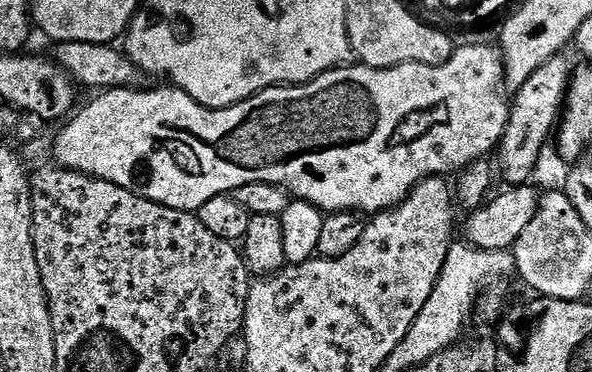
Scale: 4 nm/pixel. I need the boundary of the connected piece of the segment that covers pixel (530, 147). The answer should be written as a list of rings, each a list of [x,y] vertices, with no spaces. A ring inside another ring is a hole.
[[[558,53],[550,60],[546,60],[546,64],[542,64],[542,68],[532,73],[530,80],[526,80],[526,84],[522,84],[522,88],[518,88],[511,95],[506,132],[498,147],[498,155],[500,154],[498,170],[499,173],[500,170],[504,173],[508,186],[523,186],[533,181],[532,173],[540,162],[540,153],[547,142],[549,145],[557,129],[574,73],[574,62],[564,57],[568,56]]]

